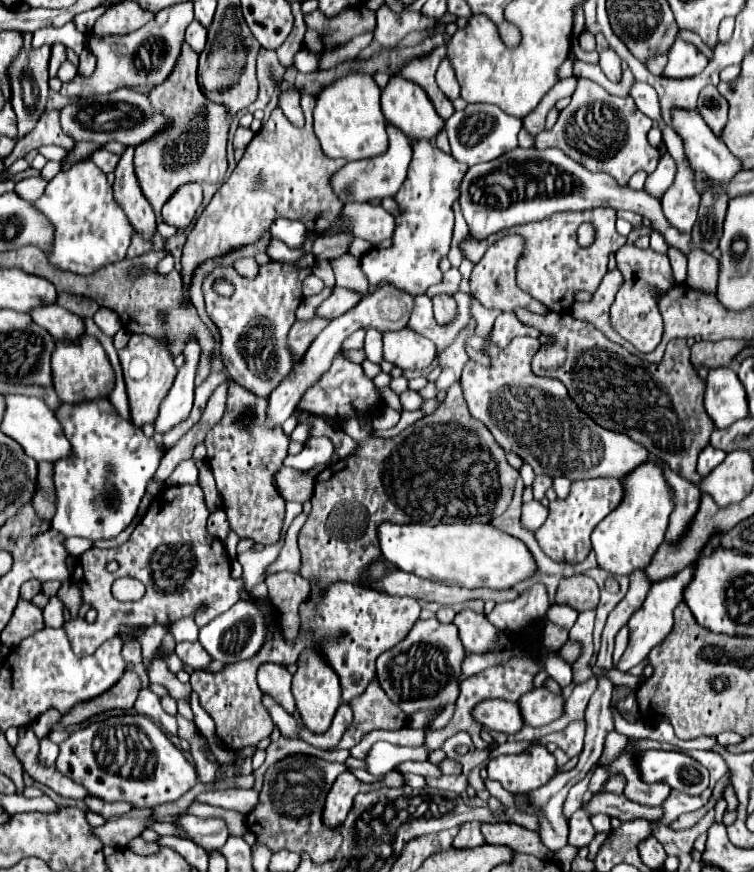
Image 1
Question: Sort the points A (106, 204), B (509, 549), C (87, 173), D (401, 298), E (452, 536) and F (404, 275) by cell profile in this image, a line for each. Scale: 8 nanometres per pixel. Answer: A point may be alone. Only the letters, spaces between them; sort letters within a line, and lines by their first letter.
A C
B E
D
F

